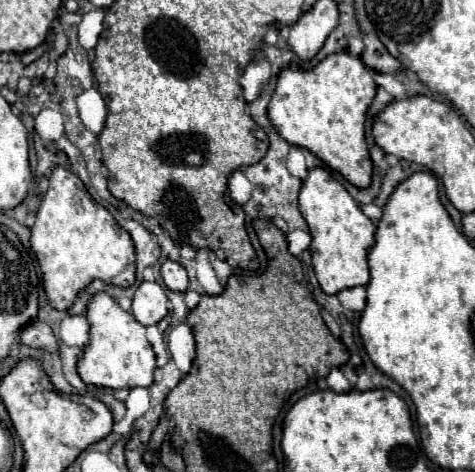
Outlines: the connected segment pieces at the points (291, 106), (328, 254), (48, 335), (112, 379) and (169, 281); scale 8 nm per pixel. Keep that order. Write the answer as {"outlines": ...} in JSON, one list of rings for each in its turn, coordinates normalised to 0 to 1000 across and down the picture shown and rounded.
{"outlines":[[[[705,110],[655,148],[638,148],[625,136],[596,144],[562,237],[571,263],[608,305],[646,314],[743,394],[773,398],[785,352],[768,305],[768,242],[789,191],[794,178],[764,127],[735,110]]],[[[655,356],[629,403],[629,445],[655,496],[655,555],[672,606],[684,623],[709,623],[726,610],[768,606],[777,597],[773,530],[785,521],[789,475],[760,449],[756,432],[684,356]]],[[[69,678],[57,691],[48,691],[40,716],[57,733],[91,737],[91,742],[103,742],[103,746],[120,746],[124,742],[124,729],[120,729],[120,716],[116,716],[112,699],[86,678]]],[[[204,619],[183,644],[187,729],[162,763],[162,788],[179,814],[221,822],[280,822],[318,818],[326,784],[326,746],[305,712],[305,691],[280,665],[263,661],[229,623]]],[[[347,551],[343,564],[339,564],[339,585],[343,585],[343,597],[347,597],[347,606],[356,614],[389,619],[389,610],[394,610],[394,576],[377,555]]]]}

